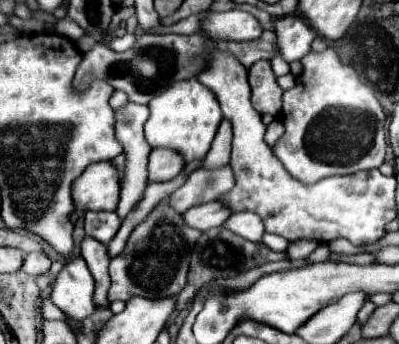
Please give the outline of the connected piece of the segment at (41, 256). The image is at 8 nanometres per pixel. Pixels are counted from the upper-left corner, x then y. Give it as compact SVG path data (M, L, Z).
M30 252L24 256L24 264L22 270L30 276L40 276L46 274L50 270L50 260L44 252Z

